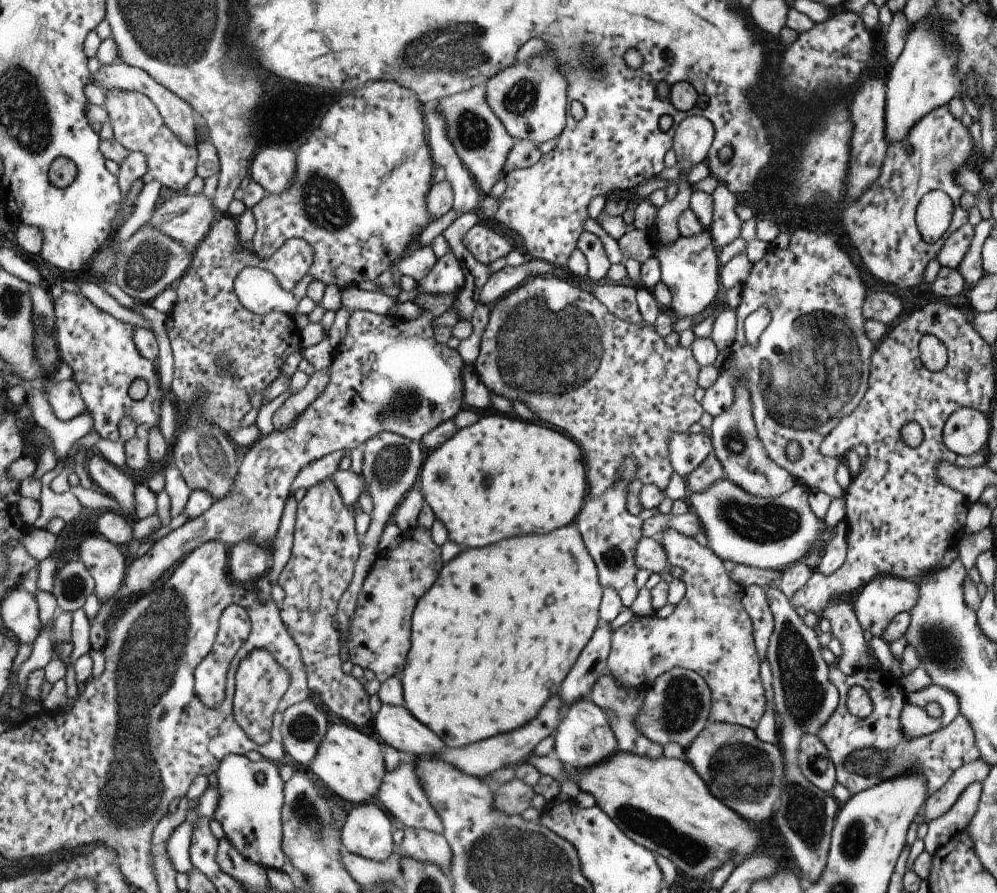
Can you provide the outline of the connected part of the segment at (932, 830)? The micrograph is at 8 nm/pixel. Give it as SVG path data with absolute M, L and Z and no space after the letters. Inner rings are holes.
M973 782L969 786L965 786L965 790L959 794L957 802L939 818L929 820L925 824L925 852L929 856L935 854L937 848L941 848L943 844L947 844L953 836L957 836L961 830L967 828L967 824L971 822L973 814L977 812L979 806L979 798L981 798L981 784Z

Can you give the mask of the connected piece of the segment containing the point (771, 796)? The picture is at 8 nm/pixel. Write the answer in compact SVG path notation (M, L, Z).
M713 722L689 742L683 760L687 760L695 774L703 780L711 796L739 816L751 816L751 822L755 824L773 816L783 786L783 760L779 746L759 742L747 728Z

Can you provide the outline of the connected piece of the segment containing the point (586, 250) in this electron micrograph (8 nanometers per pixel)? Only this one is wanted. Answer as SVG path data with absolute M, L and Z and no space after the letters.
M583 232L583 236L579 238L577 248L579 248L579 252L585 258L587 278L591 282L601 282L605 278L611 262L607 260L607 254L605 254L599 238L595 234L591 234L591 232Z

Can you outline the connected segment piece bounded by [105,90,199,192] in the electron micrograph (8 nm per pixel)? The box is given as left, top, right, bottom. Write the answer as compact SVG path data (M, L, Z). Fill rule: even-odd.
M107 90L105 110L111 116L111 124L115 130L115 140L123 144L129 152L143 152L149 160L149 172L145 174L145 184L151 180L159 180L167 190L183 192L199 176L199 148L187 146L179 140L179 136L167 126L163 114L157 110L155 102L141 92L127 90Z

